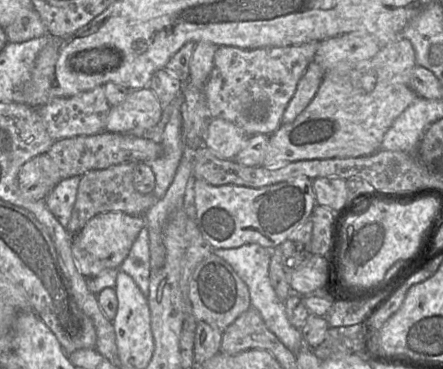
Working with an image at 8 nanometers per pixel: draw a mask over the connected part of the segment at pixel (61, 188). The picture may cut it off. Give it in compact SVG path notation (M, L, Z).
M73 176L59 182L45 198L45 204L58 222L67 229L77 196L81 176Z

